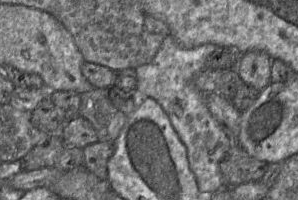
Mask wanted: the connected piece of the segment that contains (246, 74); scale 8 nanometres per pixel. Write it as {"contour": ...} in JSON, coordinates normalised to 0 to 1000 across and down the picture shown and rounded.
{"contour":[[[832,255],[812,270],[795,315],[795,355],[815,415],[879,455],[906,410],[909,285],[879,255]]]}

